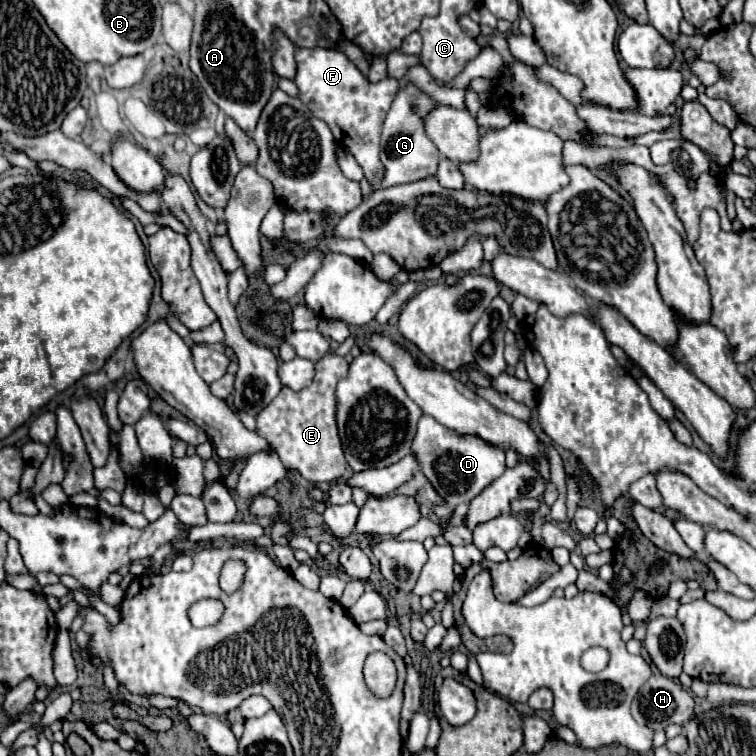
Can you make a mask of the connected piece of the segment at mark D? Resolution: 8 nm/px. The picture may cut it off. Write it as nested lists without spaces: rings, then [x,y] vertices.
[[[422,415],[418,421],[418,431],[412,443],[412,455],[418,459],[420,471],[432,483],[436,493],[450,507],[472,501],[488,483],[492,483],[492,479],[500,477],[506,469],[504,449],[480,439],[478,435],[460,435],[440,425],[430,415]]]

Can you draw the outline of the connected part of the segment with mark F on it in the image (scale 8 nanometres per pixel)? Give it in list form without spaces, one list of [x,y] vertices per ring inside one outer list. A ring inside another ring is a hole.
[[[296,49],[296,63],[298,63],[298,73],[294,83],[300,89],[300,101],[312,111],[314,117],[328,123],[336,143],[352,151],[356,161],[362,165],[364,175],[368,177],[372,189],[378,189],[380,175],[384,173],[384,167],[378,159],[380,131],[384,115],[388,113],[398,93],[398,81],[382,79],[378,83],[370,83],[360,73],[360,69],[340,51]]]

